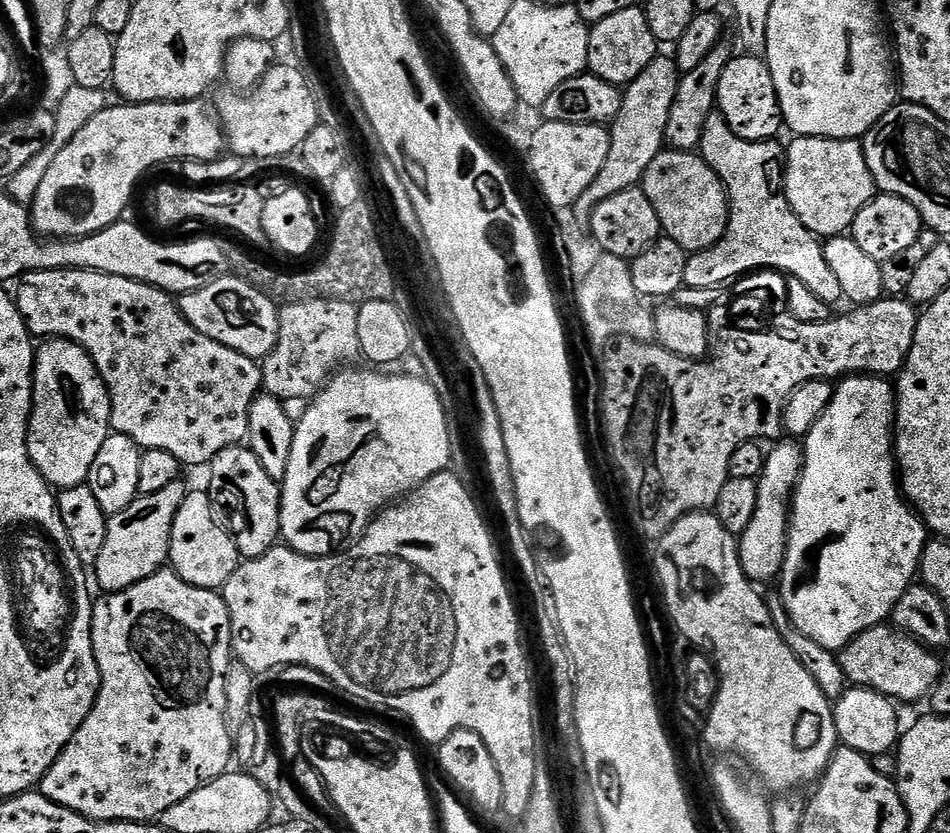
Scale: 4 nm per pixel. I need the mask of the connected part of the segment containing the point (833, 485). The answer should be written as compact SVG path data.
M845 376L832 389L830 406L826 406L826 414L814 422L814 430L803 437L804 468L800 472L800 483L794 489L794 499L790 505L788 521L788 549L784 555L784 571L778 577L778 593L785 604L793 626L832 653L839 653L841 648L849 644L855 636L869 632L871 628L881 627L891 617L894 606L902 594L912 587L920 571L920 560L924 557L924 547L930 542L928 527L915 508L904 499L896 463L894 447L894 429L896 427L896 390L891 379L882 376Z

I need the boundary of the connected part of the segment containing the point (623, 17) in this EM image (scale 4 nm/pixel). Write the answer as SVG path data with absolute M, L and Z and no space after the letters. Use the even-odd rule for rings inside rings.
M643 7L618 10L618 14L610 14L610 18L591 25L588 33L587 71L617 86L632 84L657 54L658 45Z

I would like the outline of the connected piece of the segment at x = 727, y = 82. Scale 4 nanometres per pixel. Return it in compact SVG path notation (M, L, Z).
M733 55L726 70L722 70L722 78L718 81L716 91L717 109L726 118L730 130L738 134L738 138L776 140L780 128L782 132L785 127L785 122L778 102L778 90L774 90L774 78L770 74L768 61L764 56L739 55Z

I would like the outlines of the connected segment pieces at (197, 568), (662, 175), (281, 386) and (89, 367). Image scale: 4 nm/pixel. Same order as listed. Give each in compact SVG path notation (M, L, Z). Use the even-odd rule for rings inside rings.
M189 491L182 506L178 506L178 514L174 514L174 526L170 530L168 564L171 571L176 572L178 578L190 582L190 586L220 590L241 562L240 551L231 534L218 526L207 491Z
M665 150L644 171L642 187L654 214L658 214L660 231L689 254L705 252L724 237L728 225L728 194L718 174L696 152Z
M304 300L302 303L283 305L280 308L278 342L272 353L265 356L260 364L263 370L263 389L265 390L265 393L268 393L272 397L276 397L281 401L288 398L304 398L310 400L313 396L317 395L336 371L339 371L343 366L355 363L361 357L360 343L358 342L358 312L359 309L357 308L357 305L342 302L341 300Z
M48 338L43 341L44 345L36 348L36 363L32 365L32 417L28 423L28 456L34 462L34 466L44 476L44 479L52 485L53 489L63 490L73 488L87 481L90 474L90 466L94 466L94 458L98 458L98 450L102 450L102 442L110 435L110 425L112 422L112 407L108 391L104 385L104 380L98 374L94 366L91 354L82 346L75 344L73 340L61 340L59 338Z

